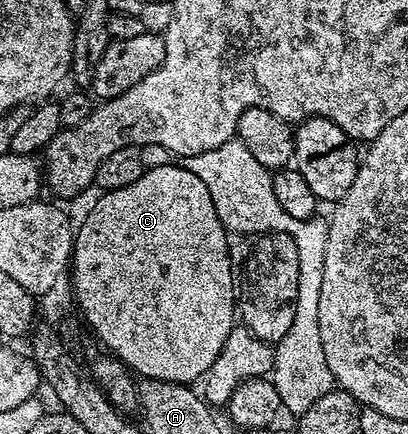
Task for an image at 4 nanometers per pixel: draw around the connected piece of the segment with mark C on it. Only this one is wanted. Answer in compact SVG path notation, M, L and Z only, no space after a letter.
M180 163L161 164L158 168L153 166L146 167L144 174L139 178L139 182L133 182L131 186L125 186L123 190L111 190L110 192L101 192L98 195L97 205L90 210L85 216L85 221L82 222L81 228L76 229L73 237L73 254L71 257L71 276L73 272L73 292L77 295L77 308L80 319L83 321L84 327L89 328L95 335L101 339L100 347L108 350L117 359L121 360L129 369L130 373L136 374L138 377L147 380L162 380L163 382L171 382L172 384L183 384L186 386L192 385L192 380L200 381L208 372L209 367L219 358L219 352L223 350L223 344L227 342L227 336L231 334L231 330L235 327L235 280L233 284L233 260L229 257L229 240L224 226L221 224L219 214L215 210L215 202L211 202L211 190L207 190L207 186L203 186L203 182L199 182L199 178L195 178L195 174L191 174L191 170L181 167Z

